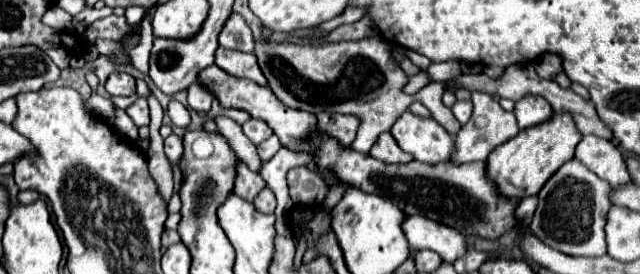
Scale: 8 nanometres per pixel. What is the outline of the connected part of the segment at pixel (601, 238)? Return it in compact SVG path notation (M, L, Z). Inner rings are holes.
M566 162L540 190L538 208L530 230L538 236L546 246L568 254L568 256L588 256L598 258L606 254L606 234L604 224L608 216L608 182L592 174L580 162Z

